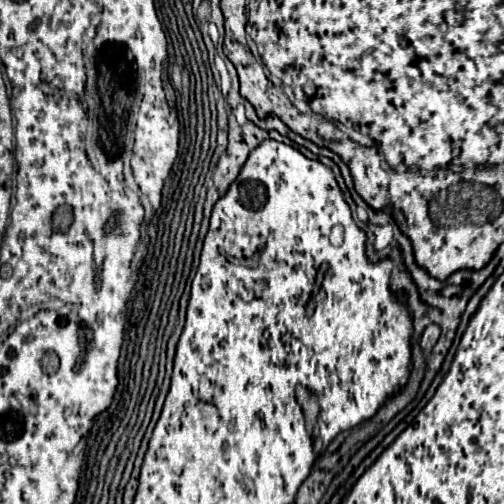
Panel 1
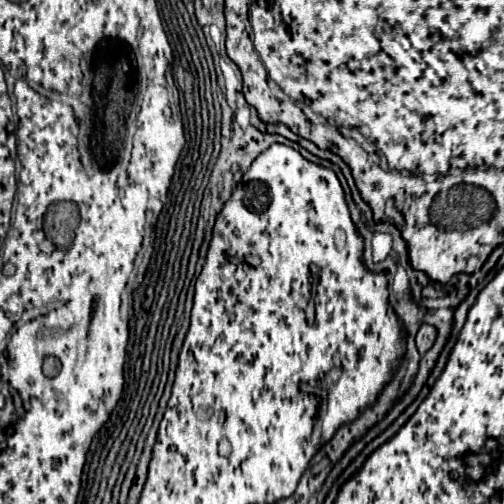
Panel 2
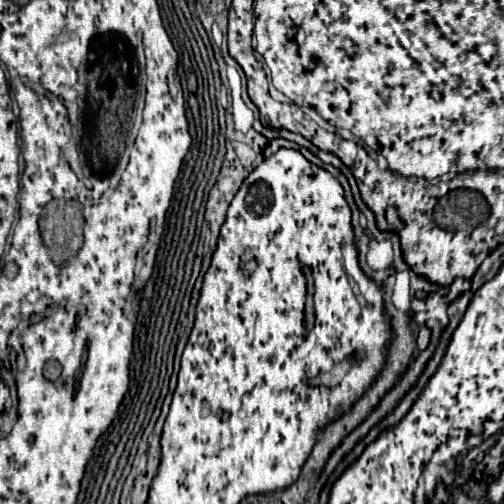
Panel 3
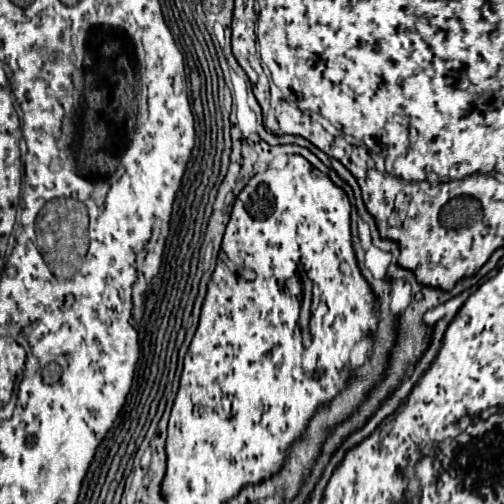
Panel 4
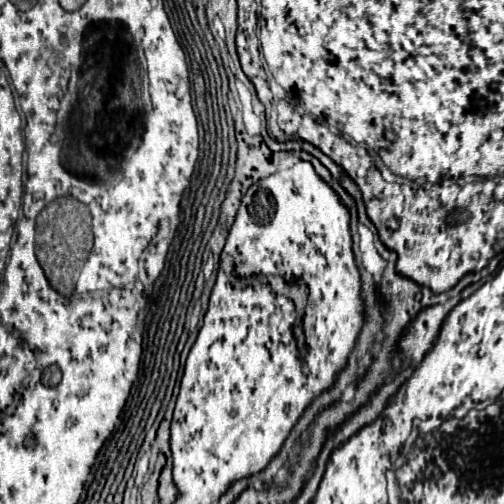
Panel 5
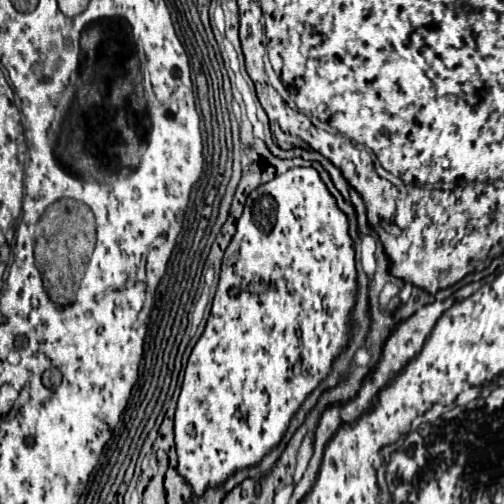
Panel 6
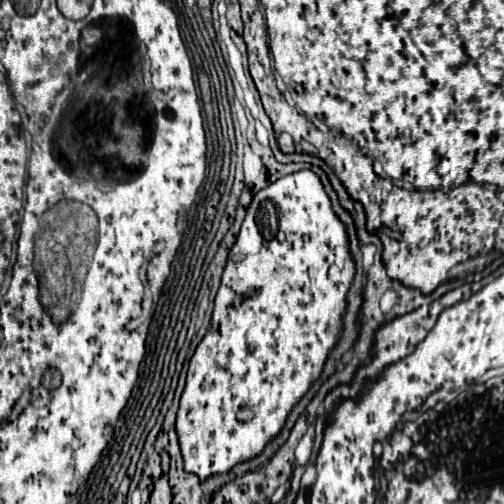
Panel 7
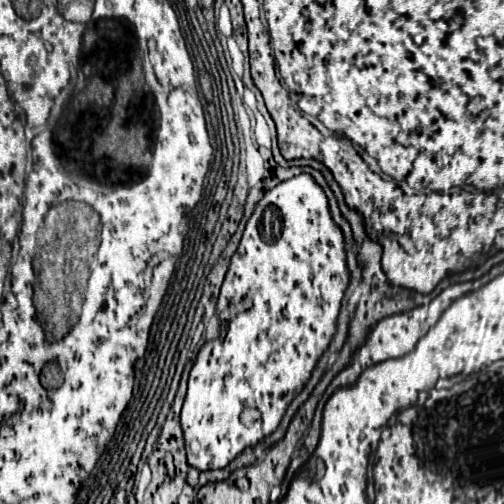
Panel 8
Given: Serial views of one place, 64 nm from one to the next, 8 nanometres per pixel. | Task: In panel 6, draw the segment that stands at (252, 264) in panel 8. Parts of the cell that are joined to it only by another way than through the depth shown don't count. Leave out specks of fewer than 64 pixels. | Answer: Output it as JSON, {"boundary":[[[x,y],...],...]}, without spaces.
{"boundary":[[[296,166],[286,170],[284,174],[276,176],[274,180],[260,184],[254,192],[248,194],[244,212],[236,222],[236,232],[224,252],[222,258],[222,272],[220,272],[220,282],[212,300],[212,310],[206,322],[206,328],[196,342],[188,364],[186,364],[186,374],[182,382],[182,392],[178,398],[176,414],[174,414],[174,440],[176,440],[176,452],[178,452],[178,474],[188,482],[192,488],[192,494],[200,498],[206,488],[220,486],[228,480],[238,470],[258,466],[262,458],[280,444],[282,436],[288,430],[288,424],[292,416],[298,412],[302,402],[308,398],[308,394],[330,374],[332,362],[338,358],[338,354],[348,346],[350,336],[352,336],[352,326],[350,326],[350,314],[356,304],[356,266],[354,266],[354,248],[352,248],[352,238],[348,234],[348,218],[346,214],[338,208],[334,196],[328,192],[326,184],[320,180],[318,172],[312,166]]]}

